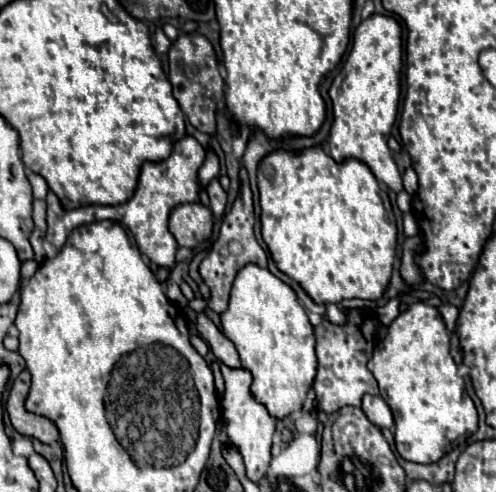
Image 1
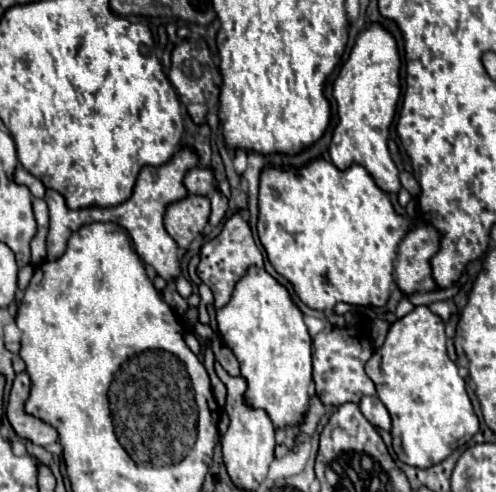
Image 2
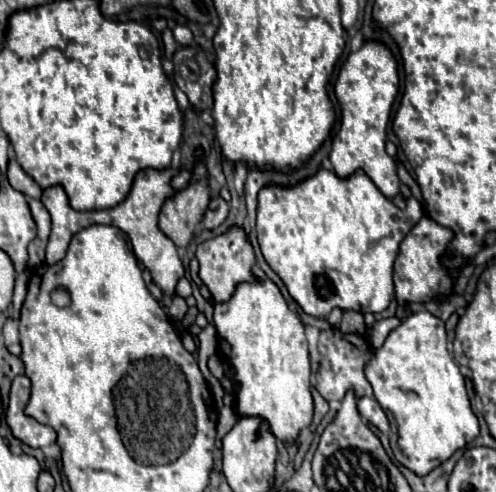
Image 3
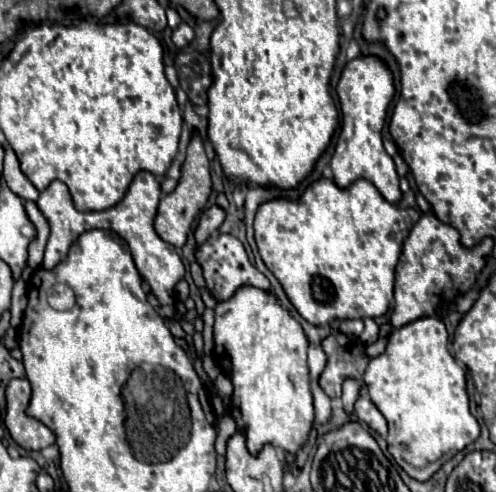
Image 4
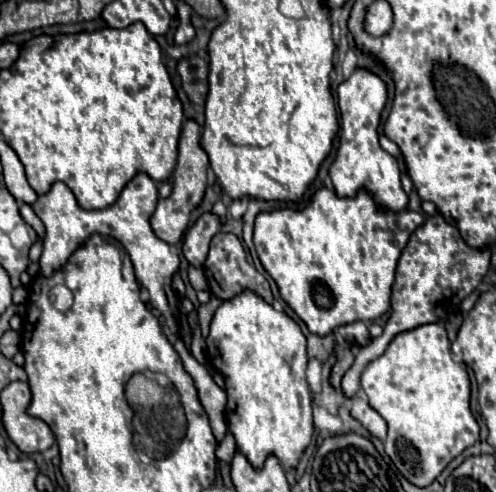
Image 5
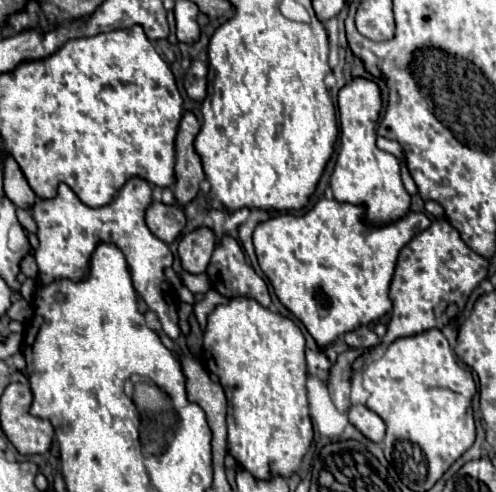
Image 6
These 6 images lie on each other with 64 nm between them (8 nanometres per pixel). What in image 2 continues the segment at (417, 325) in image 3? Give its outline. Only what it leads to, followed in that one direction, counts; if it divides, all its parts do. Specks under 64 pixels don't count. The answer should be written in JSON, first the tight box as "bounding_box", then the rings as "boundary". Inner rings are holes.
{"bounding_box":[366,306,478,468],"boundary":[[[416,306],[392,324],[386,342],[366,362],[366,374],[392,418],[392,448],[400,462],[430,468],[478,432],[478,416],[466,394],[464,378],[446,352],[444,322],[428,306]]]}

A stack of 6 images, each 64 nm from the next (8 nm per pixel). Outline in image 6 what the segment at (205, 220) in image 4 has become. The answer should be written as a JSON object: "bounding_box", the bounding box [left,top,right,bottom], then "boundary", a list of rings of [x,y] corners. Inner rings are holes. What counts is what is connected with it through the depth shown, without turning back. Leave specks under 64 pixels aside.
{"bounding_box":[178,228,214,274],"boundary":[[[198,228],[186,234],[178,244],[180,264],[190,274],[206,272],[212,252],[214,252],[214,232],[208,228]]]}

